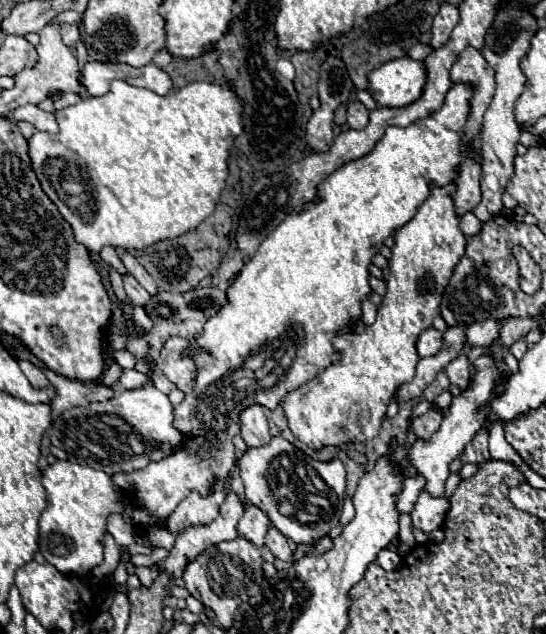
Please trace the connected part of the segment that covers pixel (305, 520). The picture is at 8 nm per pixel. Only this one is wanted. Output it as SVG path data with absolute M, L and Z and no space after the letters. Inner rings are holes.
M273 436L267 446L247 448L239 458L239 466L247 500L267 512L271 524L295 544L311 544L339 524L347 492L345 468L337 456L329 462L317 462L283 436Z

